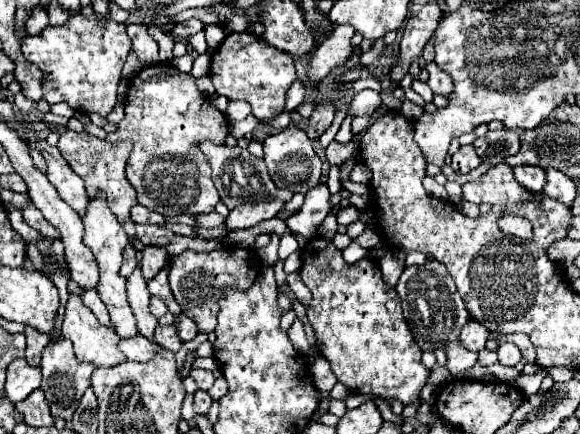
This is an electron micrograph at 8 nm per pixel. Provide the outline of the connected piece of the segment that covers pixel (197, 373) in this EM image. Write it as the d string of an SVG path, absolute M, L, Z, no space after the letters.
M191 369L191 377L197 381L199 389L203 389L203 391L207 391L215 381L215 377L209 371L203 371L203 369Z

